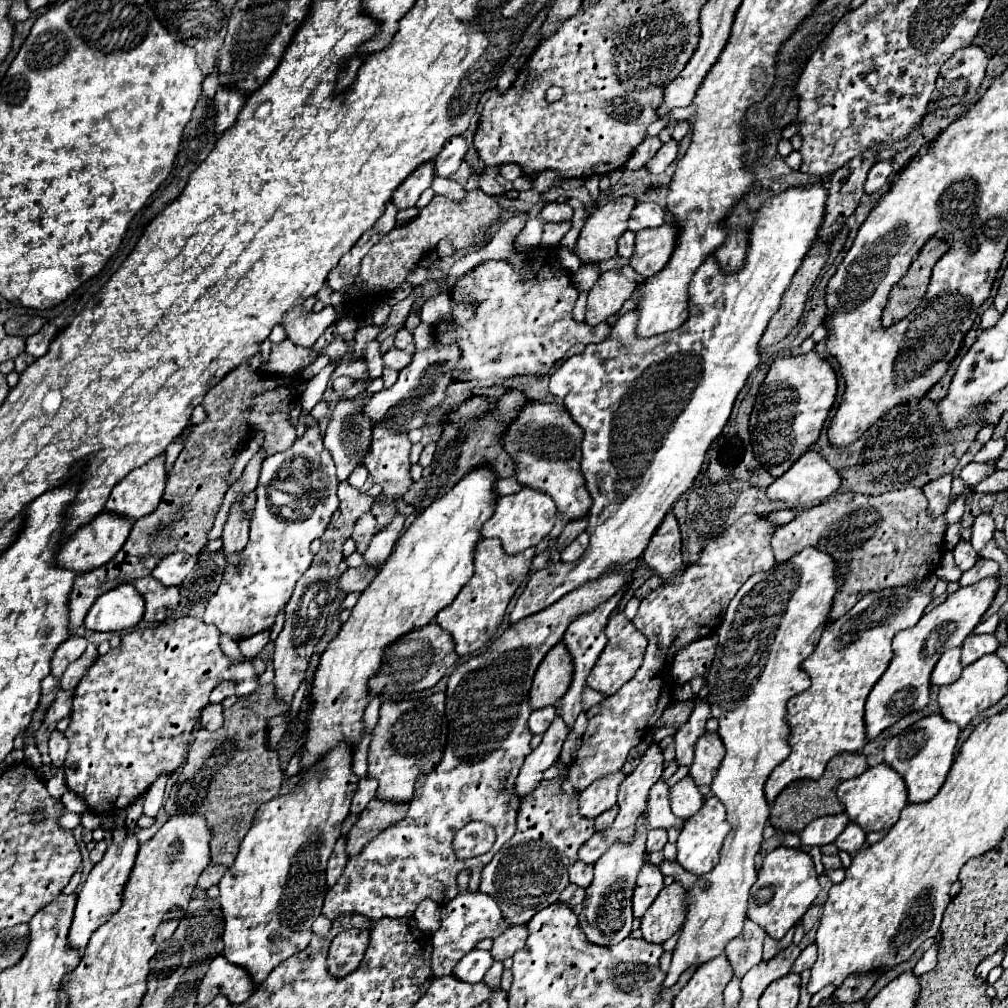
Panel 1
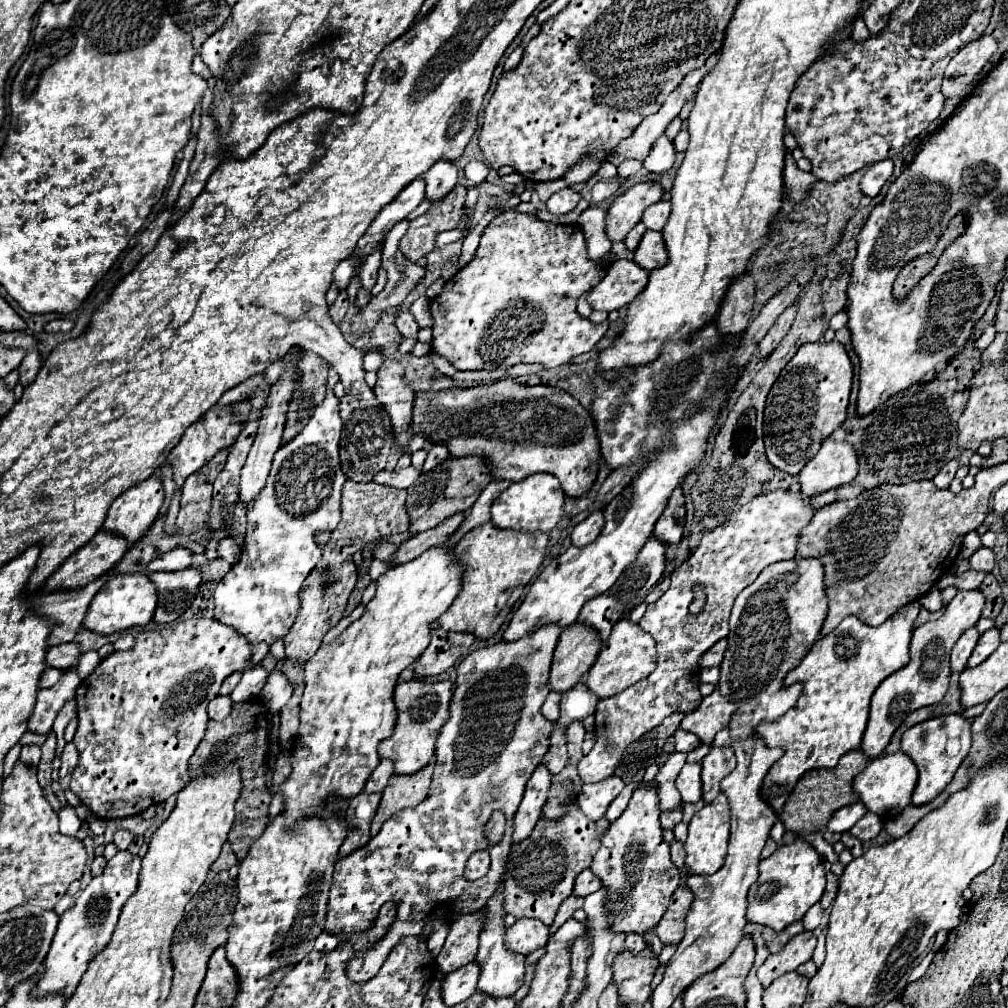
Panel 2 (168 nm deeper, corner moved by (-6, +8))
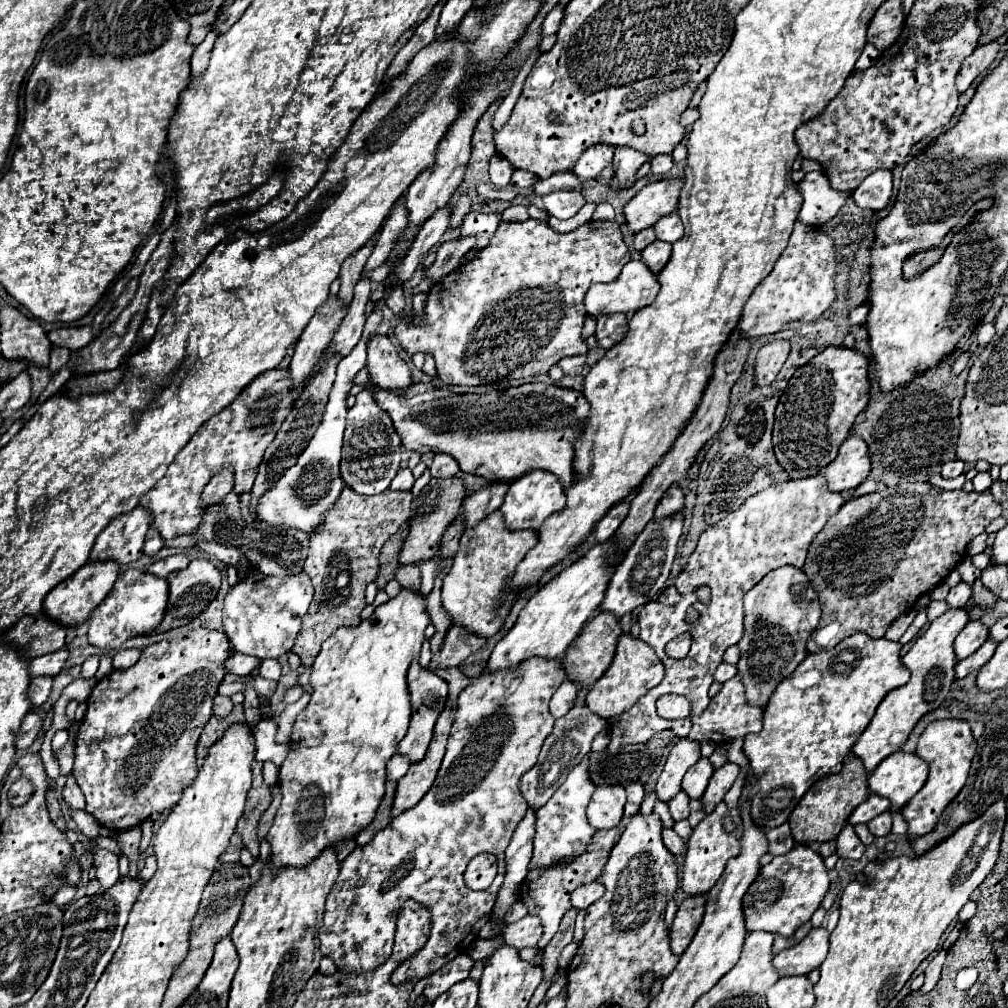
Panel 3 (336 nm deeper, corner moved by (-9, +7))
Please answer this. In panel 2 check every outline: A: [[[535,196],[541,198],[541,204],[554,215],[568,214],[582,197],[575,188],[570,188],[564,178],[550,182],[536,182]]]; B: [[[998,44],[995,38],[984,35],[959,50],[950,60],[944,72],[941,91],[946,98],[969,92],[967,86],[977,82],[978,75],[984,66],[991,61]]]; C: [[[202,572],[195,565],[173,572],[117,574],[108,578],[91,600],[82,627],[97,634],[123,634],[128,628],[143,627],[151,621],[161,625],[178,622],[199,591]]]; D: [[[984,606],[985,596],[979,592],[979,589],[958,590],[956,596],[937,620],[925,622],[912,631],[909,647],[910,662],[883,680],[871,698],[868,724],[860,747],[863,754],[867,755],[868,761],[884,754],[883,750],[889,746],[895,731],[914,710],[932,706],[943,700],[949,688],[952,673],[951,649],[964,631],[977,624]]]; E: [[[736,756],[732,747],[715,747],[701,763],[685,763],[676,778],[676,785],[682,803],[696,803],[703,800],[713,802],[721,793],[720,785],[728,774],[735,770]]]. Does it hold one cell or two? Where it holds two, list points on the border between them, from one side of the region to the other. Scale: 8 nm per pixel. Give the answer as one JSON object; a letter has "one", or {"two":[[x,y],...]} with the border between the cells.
{"A":{"two":[[568,187],[566,186],[555,191],[544,204]]},"B":"one","C":{"two":[[148,573],[147,575],[157,592],[153,619]]},"D":"one","E":{"two":[[701,763],[701,781],[702,799]]}}

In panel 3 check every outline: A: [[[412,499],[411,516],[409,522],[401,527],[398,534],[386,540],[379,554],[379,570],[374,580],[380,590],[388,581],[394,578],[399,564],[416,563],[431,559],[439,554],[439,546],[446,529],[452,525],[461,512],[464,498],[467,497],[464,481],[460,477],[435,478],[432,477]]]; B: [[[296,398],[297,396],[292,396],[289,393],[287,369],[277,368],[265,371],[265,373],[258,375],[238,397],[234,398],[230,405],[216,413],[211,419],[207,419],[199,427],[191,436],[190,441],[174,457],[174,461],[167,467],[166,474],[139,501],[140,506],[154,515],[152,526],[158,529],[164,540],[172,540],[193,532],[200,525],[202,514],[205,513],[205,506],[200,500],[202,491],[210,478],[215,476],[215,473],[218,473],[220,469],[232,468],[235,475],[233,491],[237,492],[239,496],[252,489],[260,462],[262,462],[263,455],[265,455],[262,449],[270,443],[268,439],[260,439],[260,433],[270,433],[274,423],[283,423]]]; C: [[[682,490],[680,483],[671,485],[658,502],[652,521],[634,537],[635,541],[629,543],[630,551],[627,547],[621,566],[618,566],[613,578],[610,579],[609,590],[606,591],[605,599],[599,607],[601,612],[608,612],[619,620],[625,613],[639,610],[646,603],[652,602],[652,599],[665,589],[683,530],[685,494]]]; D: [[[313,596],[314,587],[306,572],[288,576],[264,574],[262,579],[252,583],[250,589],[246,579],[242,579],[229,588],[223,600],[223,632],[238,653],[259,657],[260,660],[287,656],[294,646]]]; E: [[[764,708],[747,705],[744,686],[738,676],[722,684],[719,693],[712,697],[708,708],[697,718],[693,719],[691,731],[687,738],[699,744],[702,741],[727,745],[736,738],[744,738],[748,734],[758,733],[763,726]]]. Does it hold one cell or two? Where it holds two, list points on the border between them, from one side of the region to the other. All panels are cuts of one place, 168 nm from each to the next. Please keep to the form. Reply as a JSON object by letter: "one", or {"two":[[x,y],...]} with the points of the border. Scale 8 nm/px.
{"A":{"two":[[409,522],[408,532],[398,554],[399,563]]},"B":"one","C":{"two":[[683,513],[681,512],[670,517],[653,518]]},"D":"one","E":"one"}

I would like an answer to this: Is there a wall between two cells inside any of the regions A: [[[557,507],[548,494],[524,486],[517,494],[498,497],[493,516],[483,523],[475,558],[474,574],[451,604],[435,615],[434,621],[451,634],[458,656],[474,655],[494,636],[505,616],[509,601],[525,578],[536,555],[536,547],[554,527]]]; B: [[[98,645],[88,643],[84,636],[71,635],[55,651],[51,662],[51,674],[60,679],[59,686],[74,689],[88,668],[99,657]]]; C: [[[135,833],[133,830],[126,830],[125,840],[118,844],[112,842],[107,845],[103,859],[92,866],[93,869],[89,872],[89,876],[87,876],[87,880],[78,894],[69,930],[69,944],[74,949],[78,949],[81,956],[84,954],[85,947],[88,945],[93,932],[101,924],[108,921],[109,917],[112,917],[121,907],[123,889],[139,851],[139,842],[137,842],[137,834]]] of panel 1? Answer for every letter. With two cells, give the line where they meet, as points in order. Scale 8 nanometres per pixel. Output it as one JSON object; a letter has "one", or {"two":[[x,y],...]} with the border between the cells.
{"A":{"two":[[481,537],[495,537],[501,543],[502,548],[510,554],[534,548]]},"B":{"two":[[87,642],[85,649],[64,670],[59,678]]},"C":"one"}

